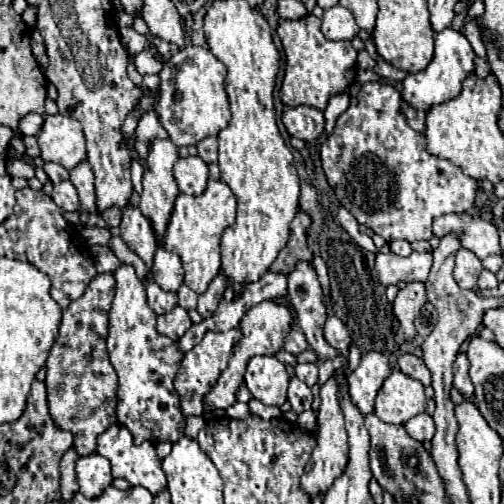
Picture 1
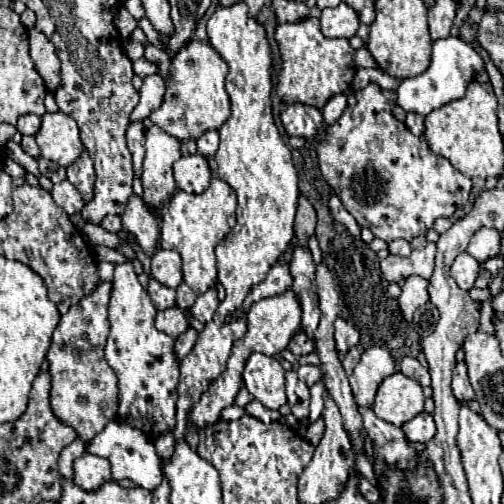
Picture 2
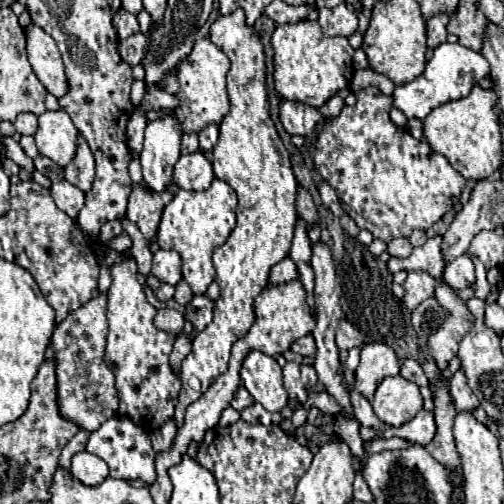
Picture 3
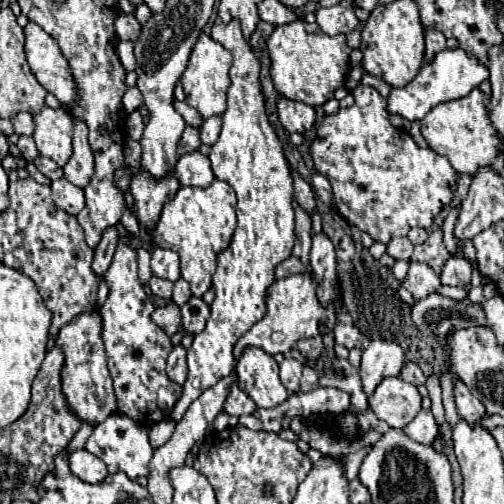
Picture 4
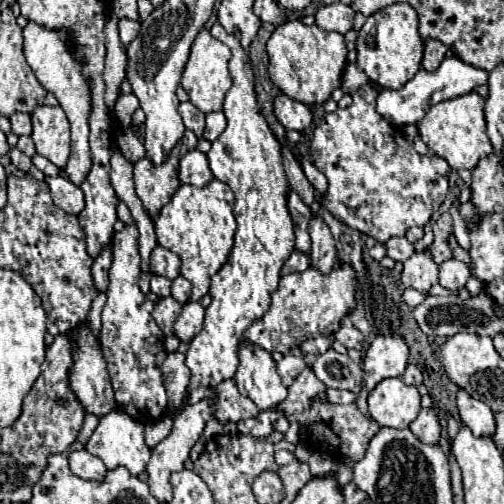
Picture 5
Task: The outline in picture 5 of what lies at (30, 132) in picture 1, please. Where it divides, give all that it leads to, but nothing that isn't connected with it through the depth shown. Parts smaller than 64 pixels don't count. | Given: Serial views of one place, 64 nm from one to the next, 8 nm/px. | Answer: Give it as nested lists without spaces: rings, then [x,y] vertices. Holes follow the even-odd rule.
[[[16,112],[10,116],[12,122],[12,132],[18,136],[28,136],[32,132],[32,122],[30,122],[30,114],[26,112]]]

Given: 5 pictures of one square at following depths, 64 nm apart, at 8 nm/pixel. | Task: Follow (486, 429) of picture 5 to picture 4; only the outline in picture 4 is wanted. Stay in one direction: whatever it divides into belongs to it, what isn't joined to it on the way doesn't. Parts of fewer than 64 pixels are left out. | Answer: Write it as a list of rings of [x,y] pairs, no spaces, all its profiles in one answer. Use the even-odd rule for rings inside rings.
[[[456,378],[456,382],[454,382],[454,402],[456,402],[458,414],[464,420],[468,420],[470,424],[480,424],[480,418],[486,414],[480,400],[470,394],[470,390],[466,388],[466,384],[460,378]]]

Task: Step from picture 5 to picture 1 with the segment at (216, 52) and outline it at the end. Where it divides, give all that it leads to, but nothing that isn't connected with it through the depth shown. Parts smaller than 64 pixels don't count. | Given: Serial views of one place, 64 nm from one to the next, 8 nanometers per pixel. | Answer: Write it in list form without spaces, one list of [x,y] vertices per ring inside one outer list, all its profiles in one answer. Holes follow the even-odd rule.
[[[188,44],[184,50],[172,54],[172,58],[160,70],[160,98],[158,114],[160,122],[170,134],[170,140],[180,146],[198,144],[206,136],[216,136],[230,120],[230,104],[224,90],[226,68],[210,50]]]

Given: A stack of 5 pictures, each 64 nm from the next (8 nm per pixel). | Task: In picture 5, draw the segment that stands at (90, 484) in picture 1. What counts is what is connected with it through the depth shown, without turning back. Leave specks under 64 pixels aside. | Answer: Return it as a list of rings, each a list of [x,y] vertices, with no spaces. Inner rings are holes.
[[[76,450],[70,454],[70,470],[84,480],[102,480],[108,472],[104,462],[92,456],[88,450]]]

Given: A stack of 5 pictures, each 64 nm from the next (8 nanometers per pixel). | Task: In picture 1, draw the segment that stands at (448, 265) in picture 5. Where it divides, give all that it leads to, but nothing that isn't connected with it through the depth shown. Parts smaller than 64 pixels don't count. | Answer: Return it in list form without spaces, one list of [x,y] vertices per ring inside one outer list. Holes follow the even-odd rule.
[[[460,248],[456,252],[456,266],[454,266],[454,278],[460,288],[474,288],[478,274],[482,272],[482,262],[478,256],[466,248]]]

